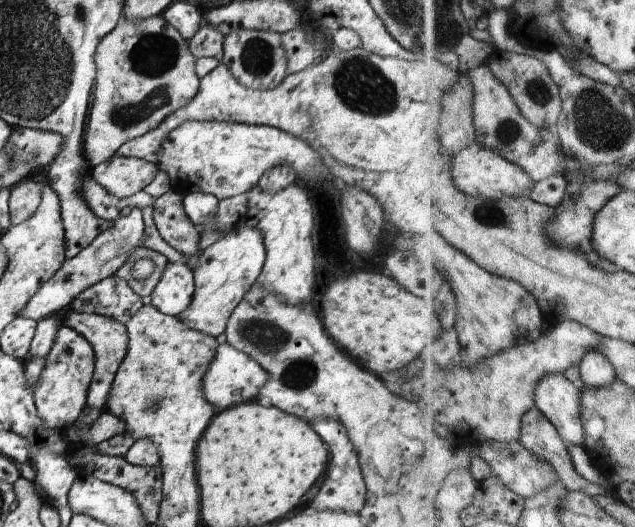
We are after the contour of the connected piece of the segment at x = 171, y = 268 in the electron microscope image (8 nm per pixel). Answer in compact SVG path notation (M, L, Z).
M168 261L159 283L151 292L151 304L160 312L177 317L189 308L195 282L188 263Z

